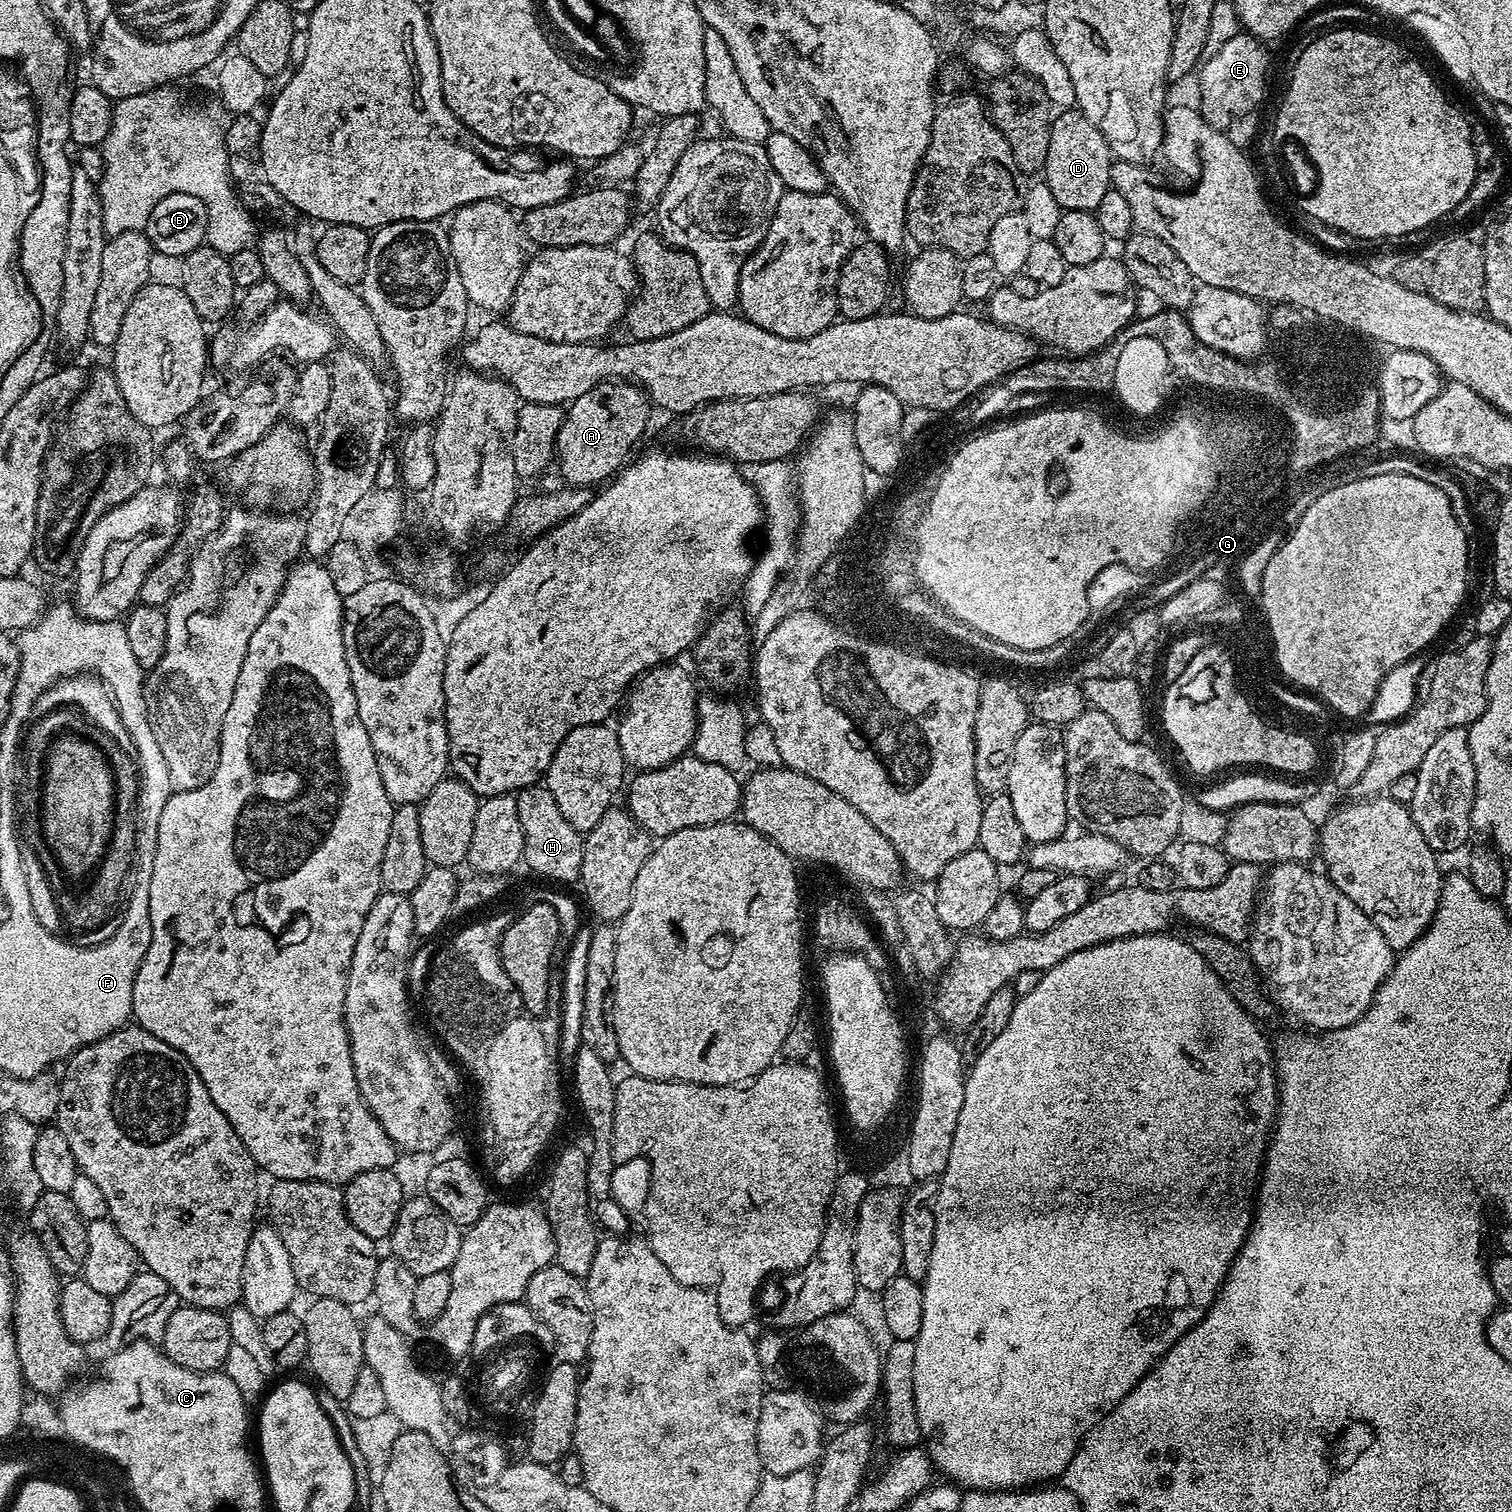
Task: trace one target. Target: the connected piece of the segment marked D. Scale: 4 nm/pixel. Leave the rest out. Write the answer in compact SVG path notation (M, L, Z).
M1077 107L1061 111L1051 126L1050 150L1046 150L1042 183L1054 194L1054 202L1058 202L1060 209L1095 213L1098 202L1102 202L1112 188L1114 157L1106 138Z

